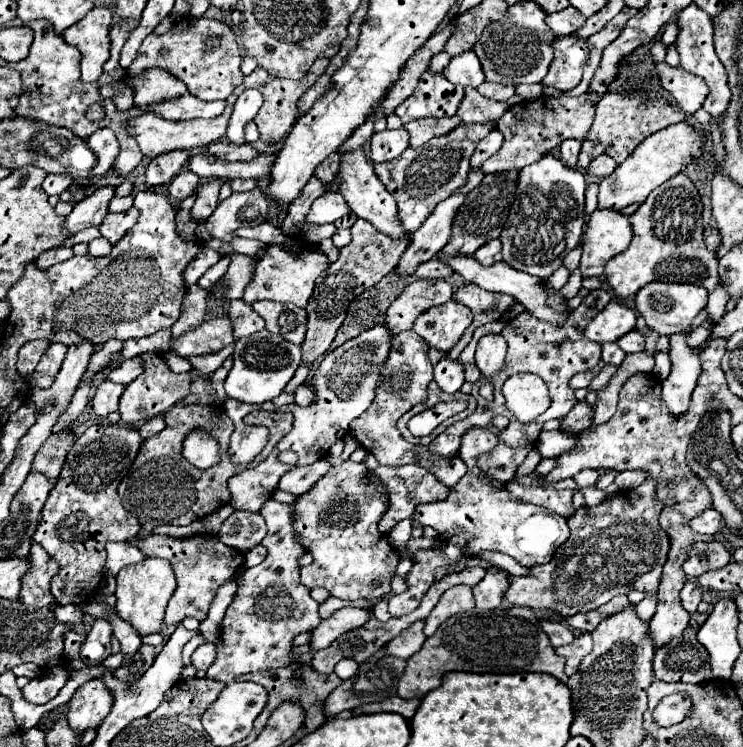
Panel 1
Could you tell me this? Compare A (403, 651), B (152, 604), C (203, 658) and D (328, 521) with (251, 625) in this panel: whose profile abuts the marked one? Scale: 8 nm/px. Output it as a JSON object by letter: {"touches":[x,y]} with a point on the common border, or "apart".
{"A":"apart","B":"apart","C":{"touches":[214,660]},"D":{"touches":[294,528]}}

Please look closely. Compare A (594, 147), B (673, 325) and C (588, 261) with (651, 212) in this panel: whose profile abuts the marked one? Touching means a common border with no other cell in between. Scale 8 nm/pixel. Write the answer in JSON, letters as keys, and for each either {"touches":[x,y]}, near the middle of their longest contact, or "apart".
{"A":"apart","B":{"touches":[673,282]},"C":{"touches":[618,254]}}

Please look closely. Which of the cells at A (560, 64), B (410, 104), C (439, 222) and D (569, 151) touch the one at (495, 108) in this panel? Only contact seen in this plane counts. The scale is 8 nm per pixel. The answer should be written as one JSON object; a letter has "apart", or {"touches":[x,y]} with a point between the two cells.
{"A":"apart","B":{"touches":[459,101]},"C":"apart","D":"apart"}

